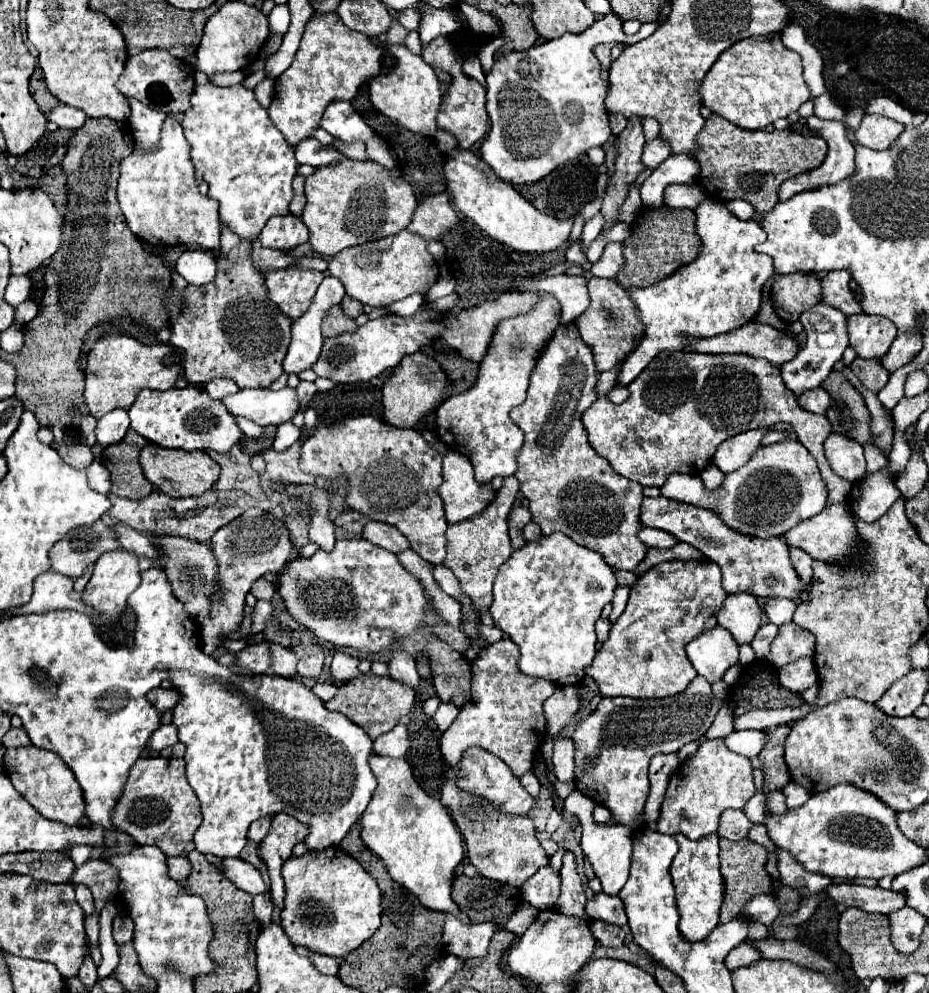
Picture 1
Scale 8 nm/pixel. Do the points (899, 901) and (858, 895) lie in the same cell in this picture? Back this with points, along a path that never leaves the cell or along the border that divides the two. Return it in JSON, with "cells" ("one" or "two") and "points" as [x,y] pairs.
{"cells":"one","points":[[896,902],[874,903]]}

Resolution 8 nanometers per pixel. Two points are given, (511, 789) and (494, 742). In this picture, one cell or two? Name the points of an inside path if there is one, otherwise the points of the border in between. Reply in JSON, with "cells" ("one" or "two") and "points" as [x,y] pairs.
{"cells":"two","points":[[453,772],[459,770],[460,761],[470,747],[481,747],[483,750],[488,750],[493,756],[500,758],[509,766],[513,774],[520,779]]}

